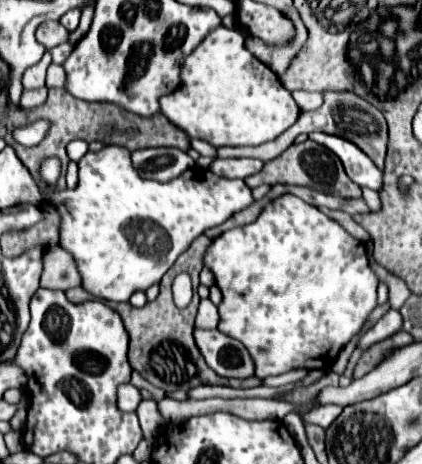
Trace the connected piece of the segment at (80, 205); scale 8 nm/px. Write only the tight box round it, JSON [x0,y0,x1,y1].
[40,146,254,302]

